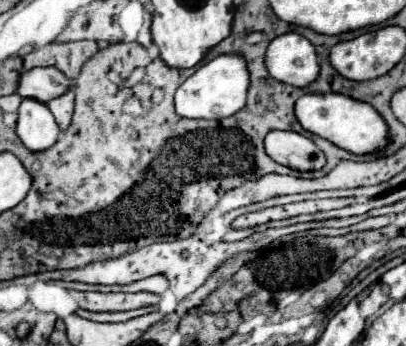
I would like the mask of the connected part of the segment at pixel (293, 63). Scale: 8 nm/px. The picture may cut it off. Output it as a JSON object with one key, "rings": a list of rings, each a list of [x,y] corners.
{"rings":[[[299,33],[275,37],[267,47],[265,65],[273,79],[295,87],[305,87],[319,75],[315,47]]]}

